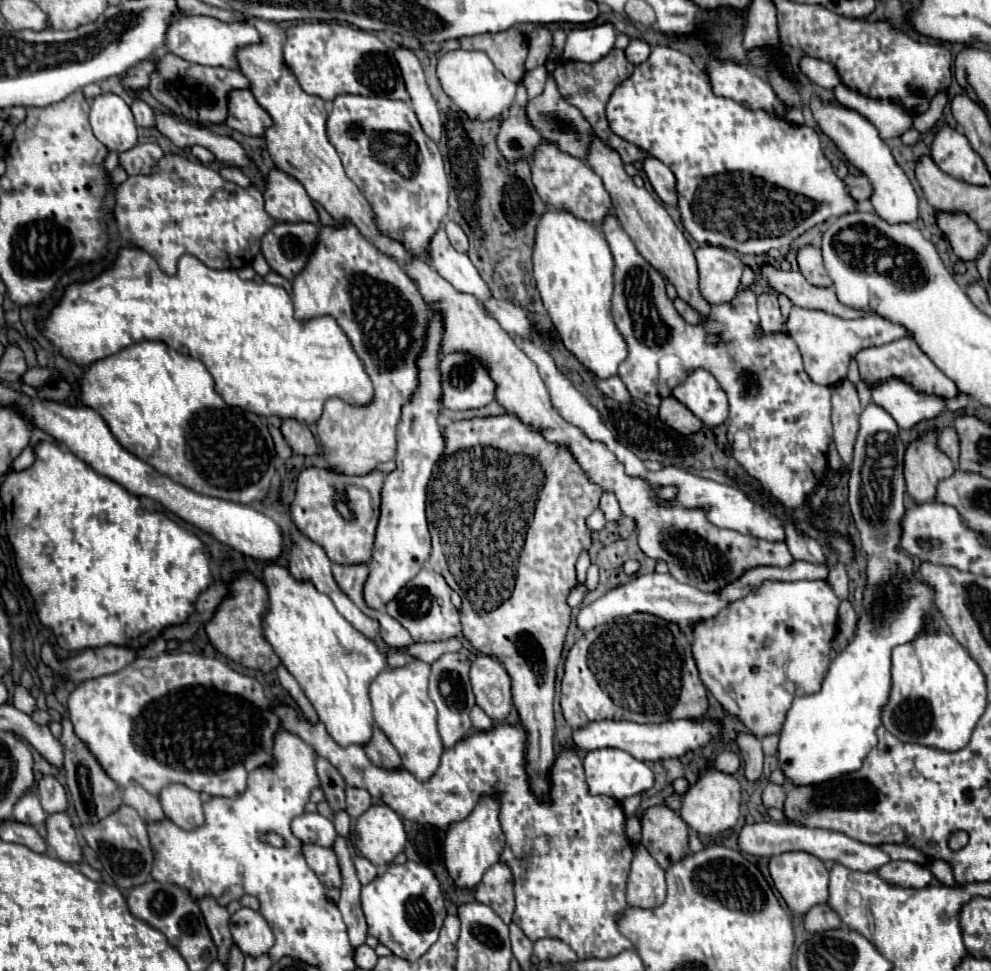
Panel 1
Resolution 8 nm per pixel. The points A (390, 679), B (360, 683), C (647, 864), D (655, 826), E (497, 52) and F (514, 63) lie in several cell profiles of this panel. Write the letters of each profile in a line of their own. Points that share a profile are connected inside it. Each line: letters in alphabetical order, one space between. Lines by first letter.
A
B
C
D
E F

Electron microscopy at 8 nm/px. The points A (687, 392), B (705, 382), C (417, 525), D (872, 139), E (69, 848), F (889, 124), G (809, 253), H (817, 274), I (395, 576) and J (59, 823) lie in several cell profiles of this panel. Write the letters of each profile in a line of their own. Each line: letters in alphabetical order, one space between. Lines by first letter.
A B
C I
D
E J
F
G H

